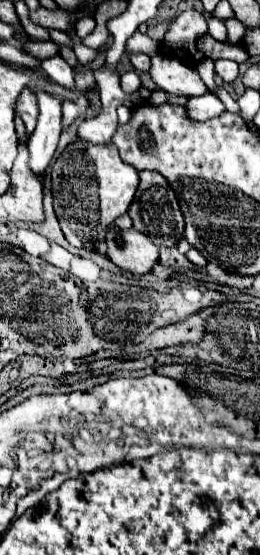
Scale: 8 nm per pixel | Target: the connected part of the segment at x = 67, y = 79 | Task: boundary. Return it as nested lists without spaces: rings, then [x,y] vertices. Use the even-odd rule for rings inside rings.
[[[57,54],[57,56],[53,56],[53,58],[47,58],[47,60],[43,60],[41,62],[41,68],[57,82],[57,84],[61,84],[63,88],[67,88],[67,90],[75,90],[75,82],[73,82],[73,76],[71,74],[67,74],[67,68],[69,68],[69,64]]]

